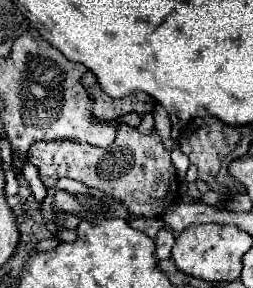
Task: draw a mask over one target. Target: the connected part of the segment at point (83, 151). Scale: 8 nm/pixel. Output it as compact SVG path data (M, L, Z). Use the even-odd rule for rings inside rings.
M121 123L117 127L117 139L107 149L99 149L81 141L39 141L29 147L27 161L37 167L45 187L53 187L61 177L81 181L87 187L101 189L105 195L121 201L129 209L131 217L161 217L165 207L177 203L179 199L175 169L157 131L141 135L135 127Z

